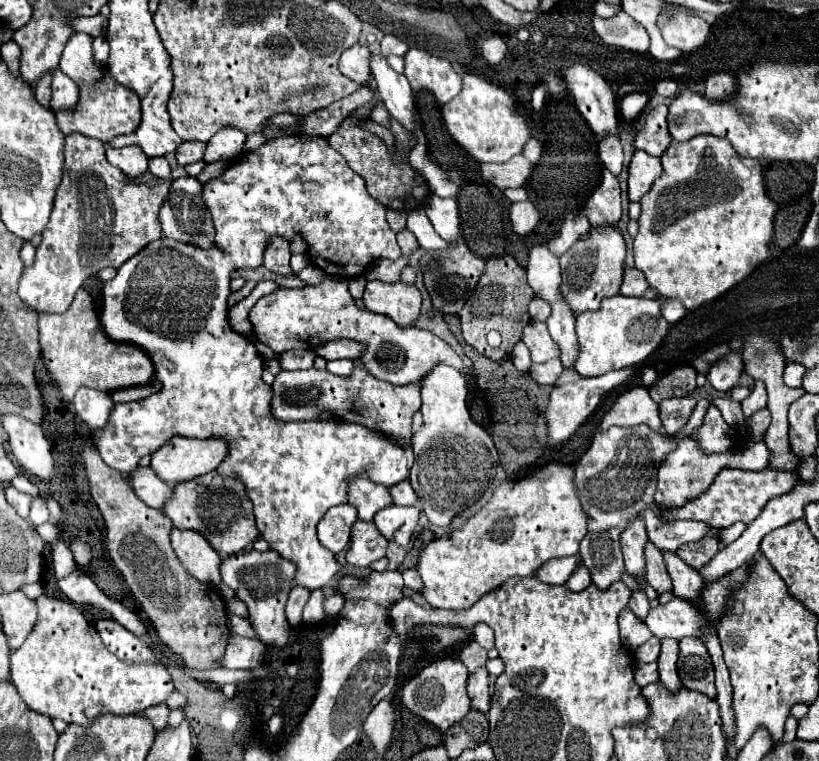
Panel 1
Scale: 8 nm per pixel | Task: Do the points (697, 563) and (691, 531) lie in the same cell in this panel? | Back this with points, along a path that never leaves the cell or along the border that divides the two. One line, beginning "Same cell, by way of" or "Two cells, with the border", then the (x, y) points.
Two cells, with the border (676, 551), (683, 544), (703, 540), (703, 538), (705, 538), (705, 536), (710, 535), (710, 533), (713, 533), (715, 535), (715, 538), (719, 539)

